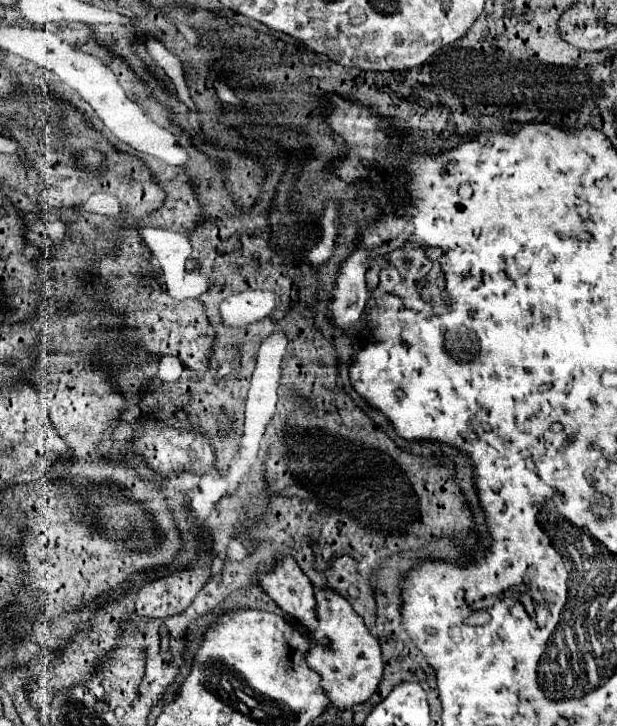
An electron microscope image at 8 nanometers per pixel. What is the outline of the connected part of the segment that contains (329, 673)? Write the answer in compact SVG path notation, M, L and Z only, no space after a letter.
M317 589L317 615L321 619L321 631L325 631L331 645L321 647L311 637L311 649L307 659L309 667L321 673L323 685L325 689L329 689L333 707L351 709L353 705L365 703L377 691L383 679L383 659L381 659L379 641L367 631L363 619L339 593Z

